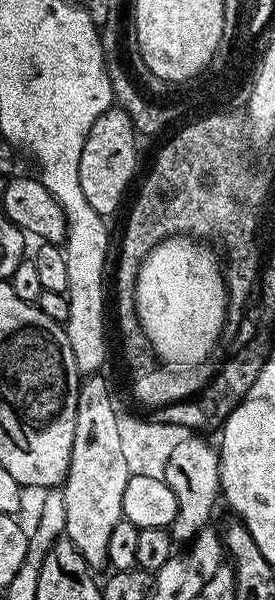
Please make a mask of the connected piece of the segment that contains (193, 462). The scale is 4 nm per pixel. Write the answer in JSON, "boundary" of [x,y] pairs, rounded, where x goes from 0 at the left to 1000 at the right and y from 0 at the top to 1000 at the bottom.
{"boundary":[[[698,727],[636,745],[600,773],[596,805],[633,820],[633,833],[647,833],[647,860],[625,868],[618,888],[629,905],[695,905],[713,892],[760,875],[771,848],[785,843],[785,830],[804,828],[800,815],[800,758],[782,742],[753,743],[738,728]]]}

